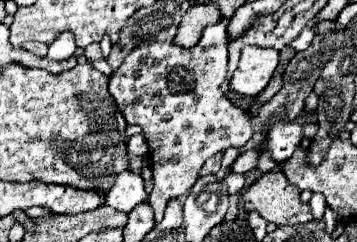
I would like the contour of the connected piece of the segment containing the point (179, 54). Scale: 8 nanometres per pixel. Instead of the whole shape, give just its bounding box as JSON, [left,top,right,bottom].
[109,18,253,222]

